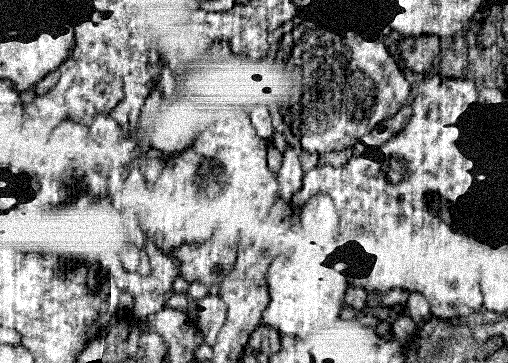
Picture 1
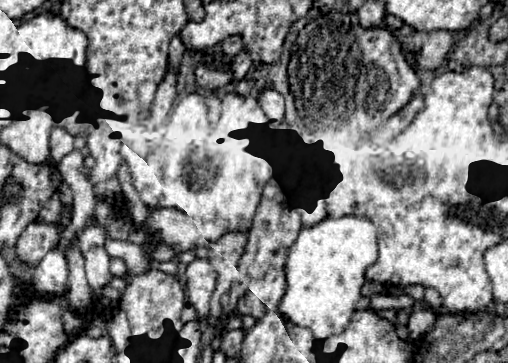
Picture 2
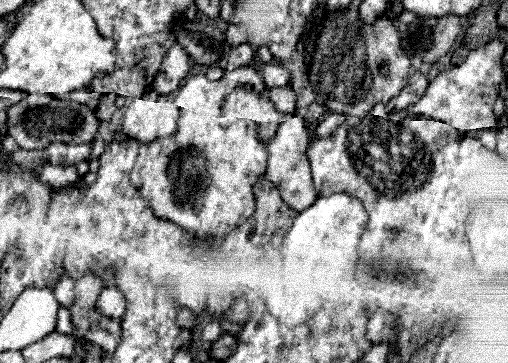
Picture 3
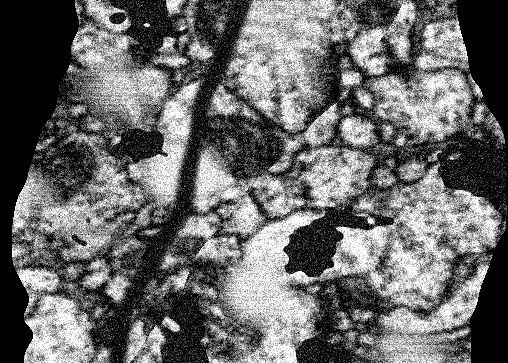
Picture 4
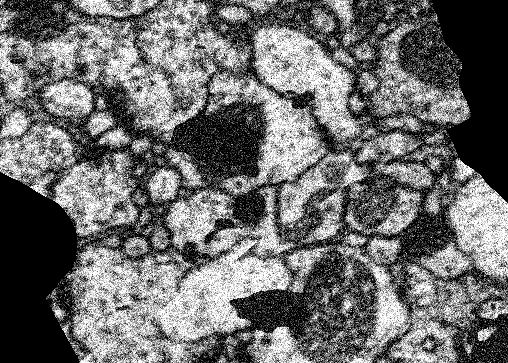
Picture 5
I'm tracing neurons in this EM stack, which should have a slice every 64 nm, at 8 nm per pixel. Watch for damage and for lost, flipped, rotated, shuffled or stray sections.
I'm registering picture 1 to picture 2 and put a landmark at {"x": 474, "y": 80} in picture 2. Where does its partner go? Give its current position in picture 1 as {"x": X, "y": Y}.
{"x": 461, "y": 86}

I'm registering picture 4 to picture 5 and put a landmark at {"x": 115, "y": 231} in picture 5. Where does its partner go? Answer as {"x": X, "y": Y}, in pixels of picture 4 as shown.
{"x": 420, "y": 149}

